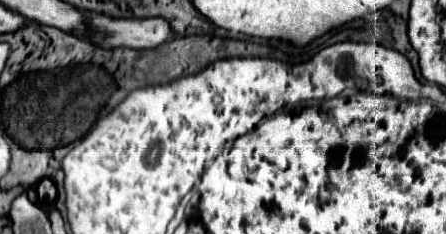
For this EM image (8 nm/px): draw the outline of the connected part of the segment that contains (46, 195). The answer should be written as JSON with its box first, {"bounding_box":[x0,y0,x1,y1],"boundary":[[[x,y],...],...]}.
{"bounding_box":[37,178,57,202],"boundary":[[[43,178],[39,184],[37,184],[37,198],[41,202],[53,202],[57,196],[57,190],[55,190],[55,184],[49,180],[49,178]]]}

